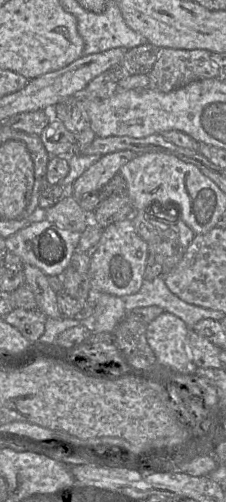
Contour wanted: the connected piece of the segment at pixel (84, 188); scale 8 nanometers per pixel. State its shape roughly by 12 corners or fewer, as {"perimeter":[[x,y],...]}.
{"perimeter":[[103,155],[72,183],[79,201],[101,190],[136,155]]}

